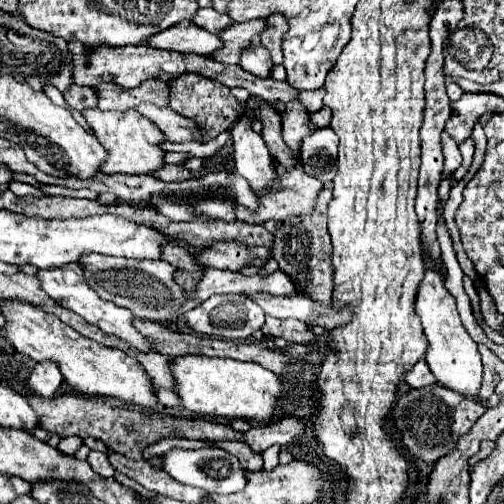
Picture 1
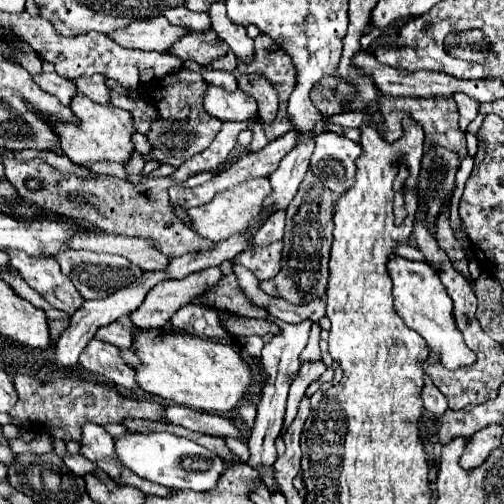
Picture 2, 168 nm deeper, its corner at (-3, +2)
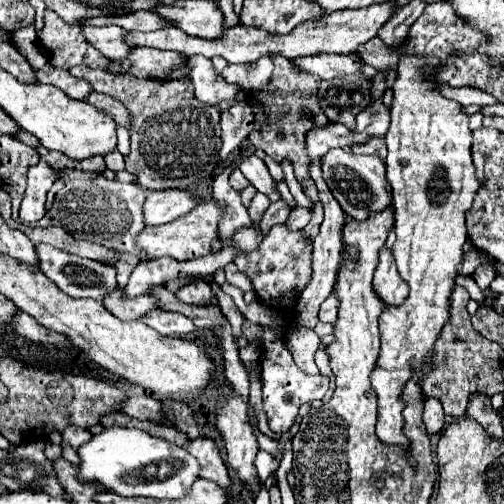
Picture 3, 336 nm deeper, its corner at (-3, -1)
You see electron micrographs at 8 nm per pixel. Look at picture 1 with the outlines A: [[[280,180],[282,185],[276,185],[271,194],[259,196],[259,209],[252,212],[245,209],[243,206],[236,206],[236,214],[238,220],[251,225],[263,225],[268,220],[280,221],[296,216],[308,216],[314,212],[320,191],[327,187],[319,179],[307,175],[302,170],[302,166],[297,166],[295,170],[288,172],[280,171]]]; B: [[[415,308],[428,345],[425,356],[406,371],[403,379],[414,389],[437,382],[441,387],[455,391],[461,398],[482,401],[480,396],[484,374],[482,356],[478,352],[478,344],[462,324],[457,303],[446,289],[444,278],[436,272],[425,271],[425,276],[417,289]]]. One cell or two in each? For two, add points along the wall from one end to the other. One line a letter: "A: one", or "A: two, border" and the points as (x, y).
A: one
B: two, border (425, 356), (425, 363), (437, 381)

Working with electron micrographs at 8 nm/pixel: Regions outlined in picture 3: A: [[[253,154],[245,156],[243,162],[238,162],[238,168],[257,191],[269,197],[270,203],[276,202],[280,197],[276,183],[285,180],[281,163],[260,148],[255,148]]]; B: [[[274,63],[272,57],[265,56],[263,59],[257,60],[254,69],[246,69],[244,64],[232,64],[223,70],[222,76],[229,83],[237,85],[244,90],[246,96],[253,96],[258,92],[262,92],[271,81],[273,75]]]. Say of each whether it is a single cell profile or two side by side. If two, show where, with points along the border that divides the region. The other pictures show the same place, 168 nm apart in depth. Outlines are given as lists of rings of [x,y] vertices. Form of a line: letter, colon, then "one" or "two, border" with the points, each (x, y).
A: two, border (254, 155), (265, 164), (268, 174), (276, 182)
B: one

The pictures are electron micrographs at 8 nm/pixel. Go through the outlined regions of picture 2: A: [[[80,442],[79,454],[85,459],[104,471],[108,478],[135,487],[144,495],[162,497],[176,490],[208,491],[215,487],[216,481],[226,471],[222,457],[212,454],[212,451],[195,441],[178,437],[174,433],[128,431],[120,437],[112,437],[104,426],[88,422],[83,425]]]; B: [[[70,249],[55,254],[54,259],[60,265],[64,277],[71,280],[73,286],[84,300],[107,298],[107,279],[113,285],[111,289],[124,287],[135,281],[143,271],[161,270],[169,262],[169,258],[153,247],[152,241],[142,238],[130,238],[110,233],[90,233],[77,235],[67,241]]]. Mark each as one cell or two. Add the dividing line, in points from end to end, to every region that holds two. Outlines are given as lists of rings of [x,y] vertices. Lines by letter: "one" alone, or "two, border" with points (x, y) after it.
A: two, border (114, 437), (112, 457), (122, 467), (173, 490)
B: two, border (70, 249), (115, 253), (124, 256), (143, 270)

